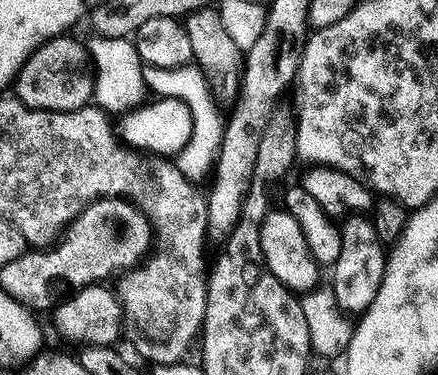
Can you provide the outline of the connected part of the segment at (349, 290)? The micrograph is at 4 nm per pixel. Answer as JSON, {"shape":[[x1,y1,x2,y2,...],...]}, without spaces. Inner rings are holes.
{"shape":[[350,215,341,226,341,252,333,265,335,284,333,284,334,300,344,314,356,312,362,314,377,298,377,290,381,290,383,275,387,269,385,245,375,232,375,225,364,215]]}

